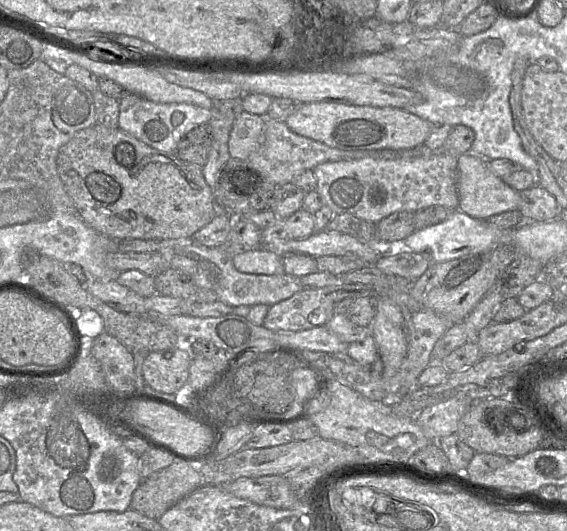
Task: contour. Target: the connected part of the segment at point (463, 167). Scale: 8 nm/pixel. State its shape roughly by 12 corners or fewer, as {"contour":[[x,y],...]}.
{"contour":[[472,152],[457,156],[458,209],[486,220],[519,192]]}

